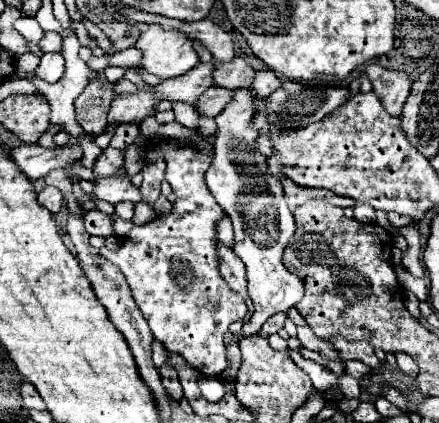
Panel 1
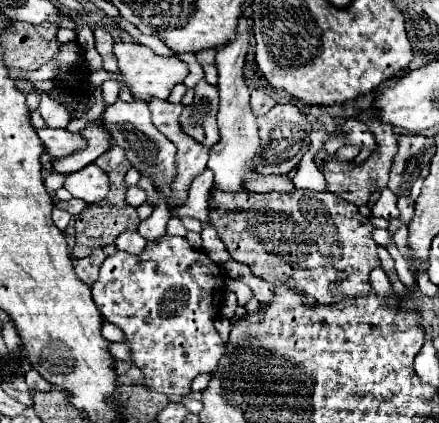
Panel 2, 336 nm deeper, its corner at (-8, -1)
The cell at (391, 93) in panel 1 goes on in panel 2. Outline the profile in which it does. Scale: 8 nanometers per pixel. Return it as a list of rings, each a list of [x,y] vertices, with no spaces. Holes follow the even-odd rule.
[[[376,115],[368,117],[366,119],[366,125],[368,129],[372,131],[372,135],[376,137],[376,143],[378,143],[378,151],[374,155],[370,155],[360,167],[352,167],[352,163],[338,163],[334,161],[334,157],[328,157],[324,151],[320,151],[314,161],[318,165],[318,169],[324,173],[326,177],[326,183],[328,183],[328,191],[336,193],[338,197],[354,203],[354,205],[364,205],[370,197],[370,193],[374,189],[384,189],[386,183],[388,183],[388,173],[390,173],[390,165],[392,165],[392,159],[396,155],[396,133],[392,129],[392,125],[386,125],[384,121],[380,121]]]

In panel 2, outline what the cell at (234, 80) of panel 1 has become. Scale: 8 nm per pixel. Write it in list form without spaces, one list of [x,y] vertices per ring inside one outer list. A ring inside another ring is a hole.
[[[202,79],[194,87],[194,91],[194,103],[184,107],[184,113],[180,115],[180,125],[190,137],[204,143],[206,147],[212,147],[218,141],[218,87]]]

